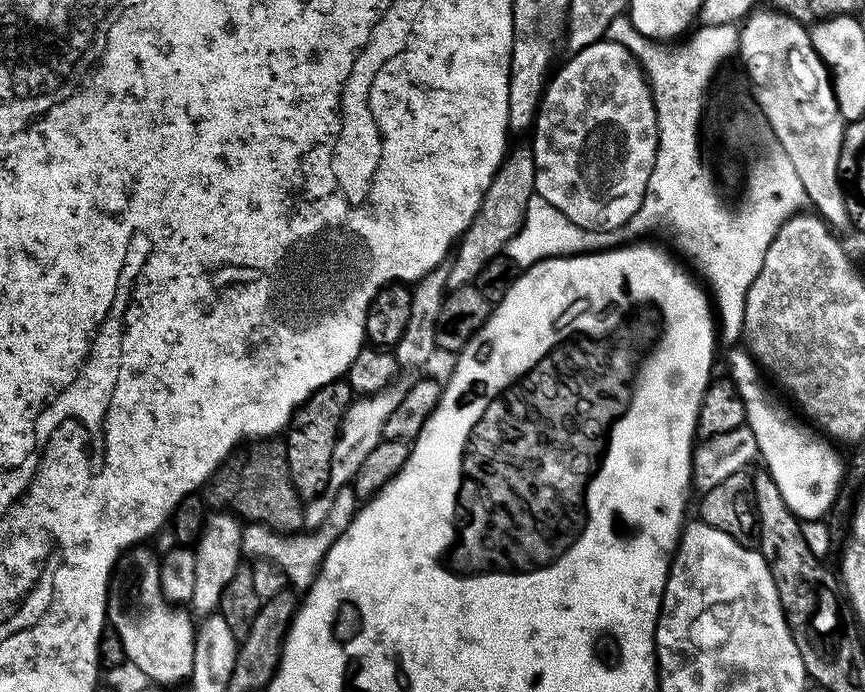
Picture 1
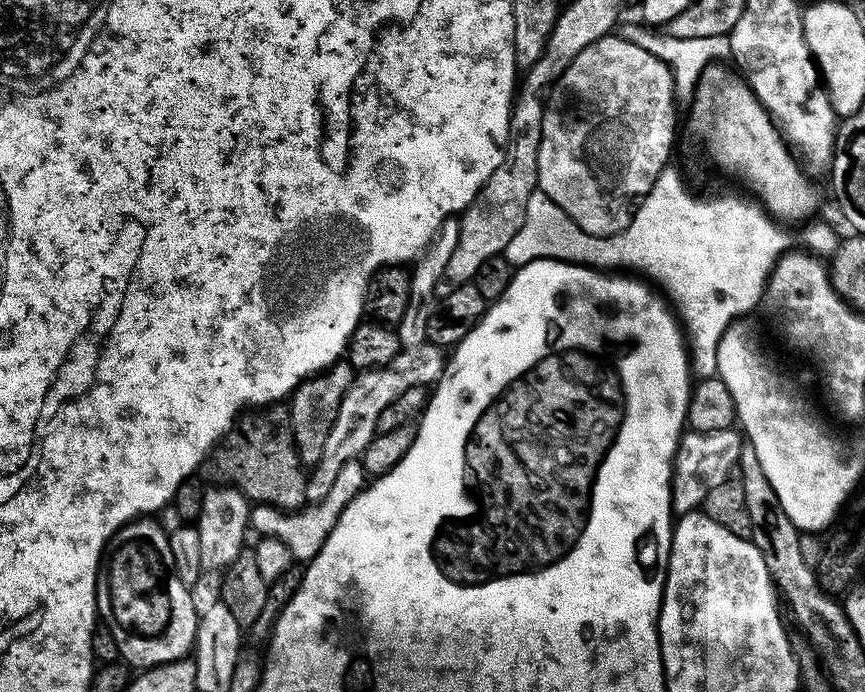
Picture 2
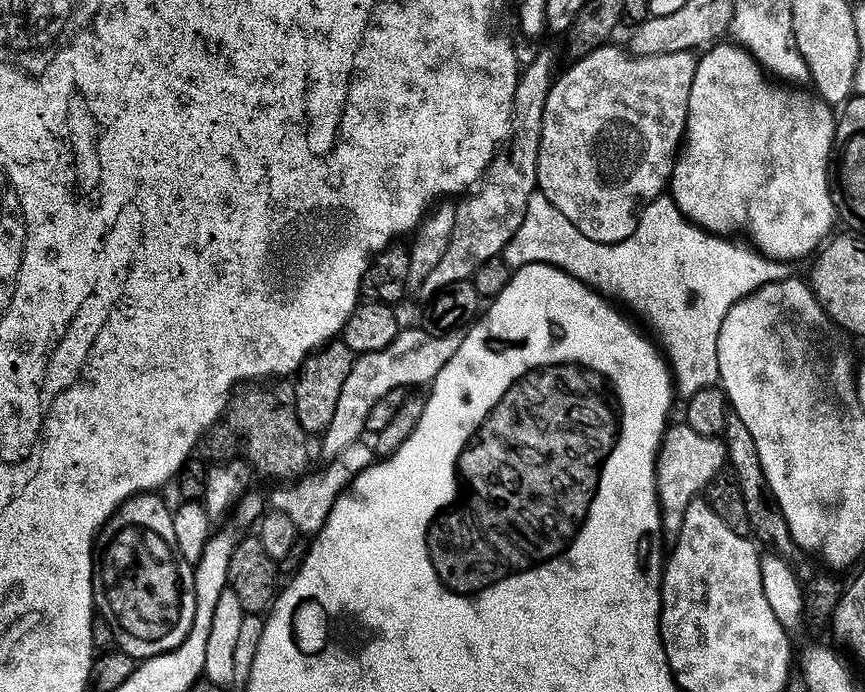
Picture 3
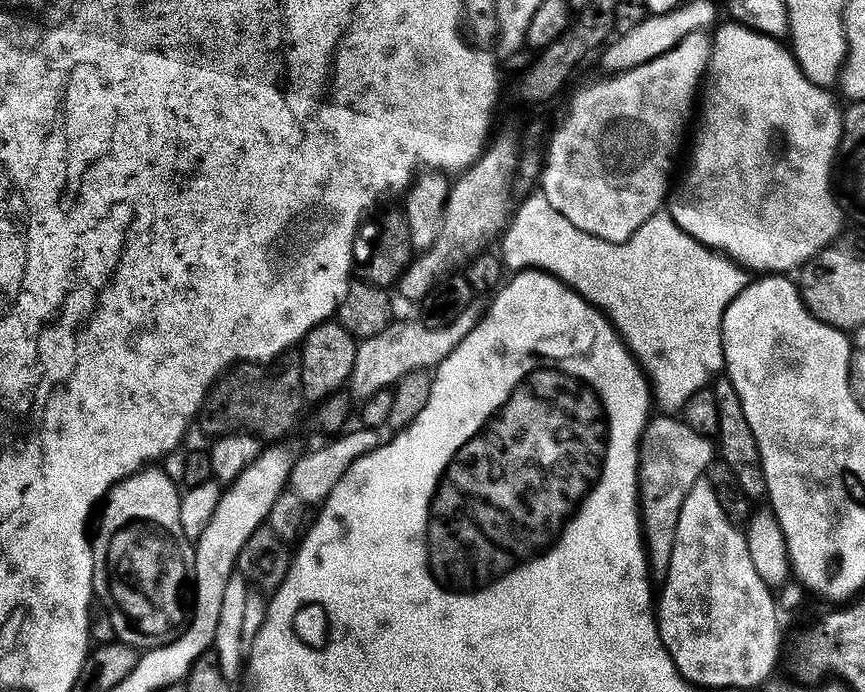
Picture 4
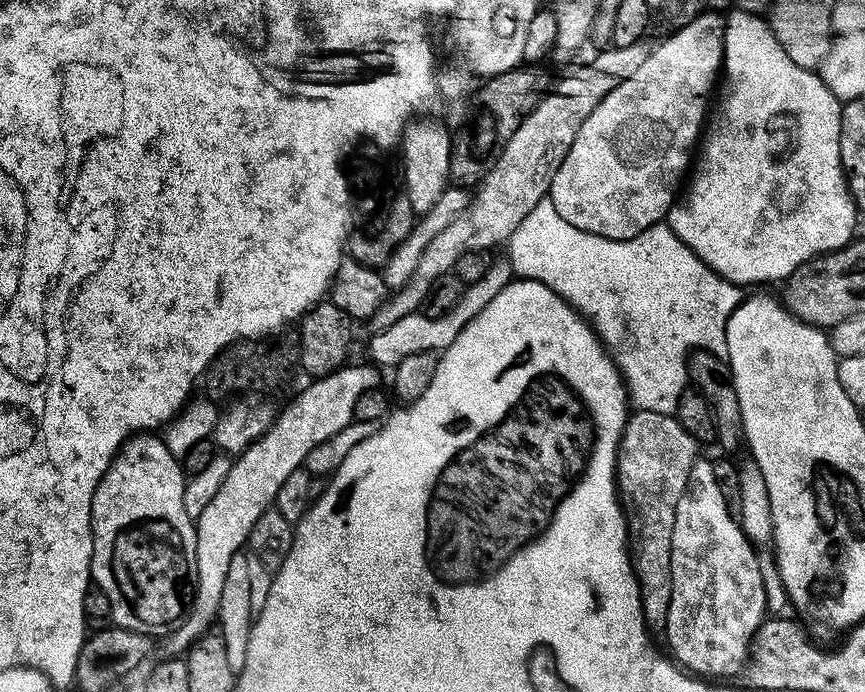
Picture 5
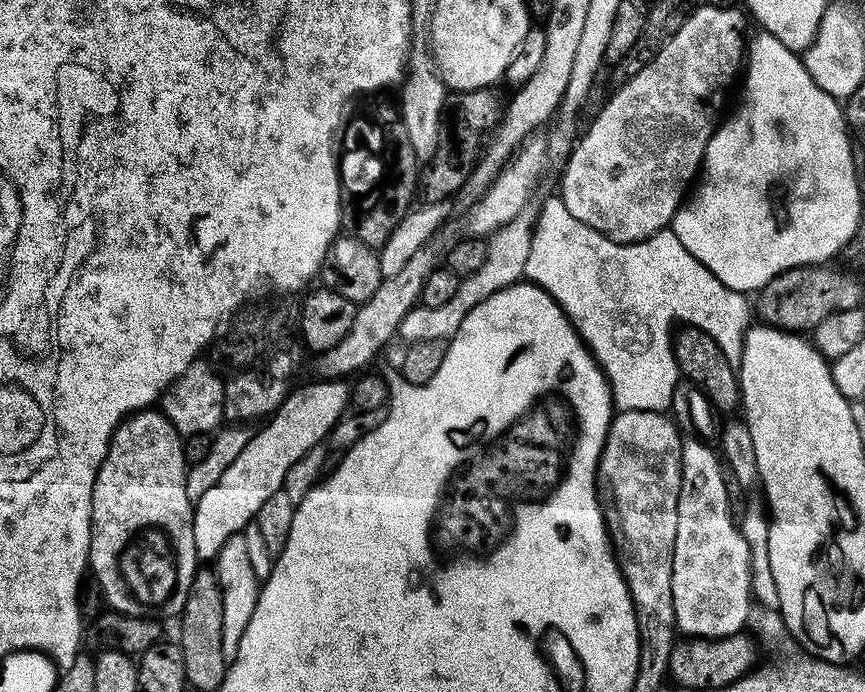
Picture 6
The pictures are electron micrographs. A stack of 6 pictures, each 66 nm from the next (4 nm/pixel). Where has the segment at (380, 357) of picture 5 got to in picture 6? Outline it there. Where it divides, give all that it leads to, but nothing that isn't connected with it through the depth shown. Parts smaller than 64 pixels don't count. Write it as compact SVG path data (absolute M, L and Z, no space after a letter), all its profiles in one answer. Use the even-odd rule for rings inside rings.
M524 218L511 220L496 229L487 237L488 253L485 262L474 273L461 279L458 290L454 290L454 298L441 304L420 304L409 310L400 323L399 339L412 344L423 340L447 341L451 338L458 326L462 326L462 318L466 318L466 314L470 314L470 310L474 310L478 302L486 302L486 298L490 298L498 290L512 287L524 276L526 254L530 254L532 229L533 225L529 222L527 224Z

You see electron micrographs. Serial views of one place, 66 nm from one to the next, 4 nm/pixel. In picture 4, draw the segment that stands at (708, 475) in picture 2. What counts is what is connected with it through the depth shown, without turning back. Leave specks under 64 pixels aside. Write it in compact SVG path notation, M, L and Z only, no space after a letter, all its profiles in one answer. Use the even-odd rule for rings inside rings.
M658 414L649 419L640 441L637 481L640 485L641 525L648 549L649 569L655 577L662 578L668 572L682 502L694 482L707 473L715 456L713 441L691 430L683 419L670 414Z

